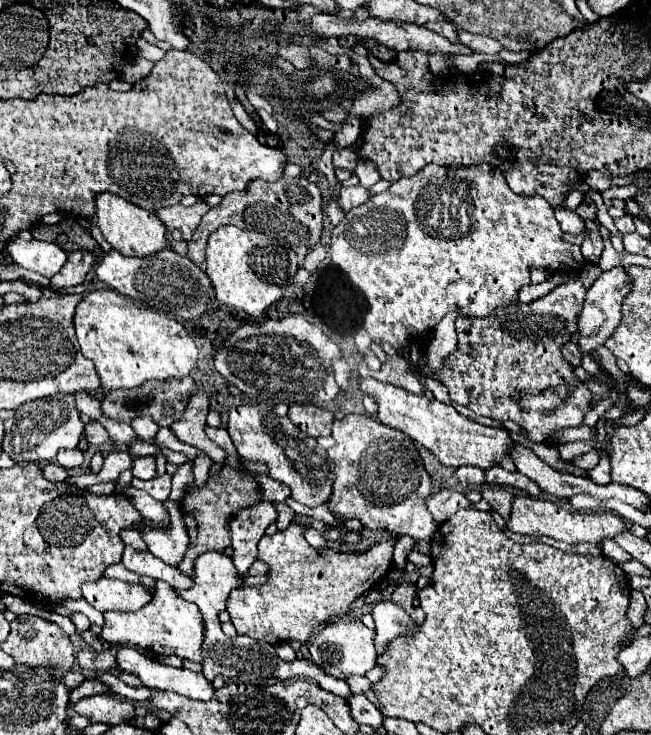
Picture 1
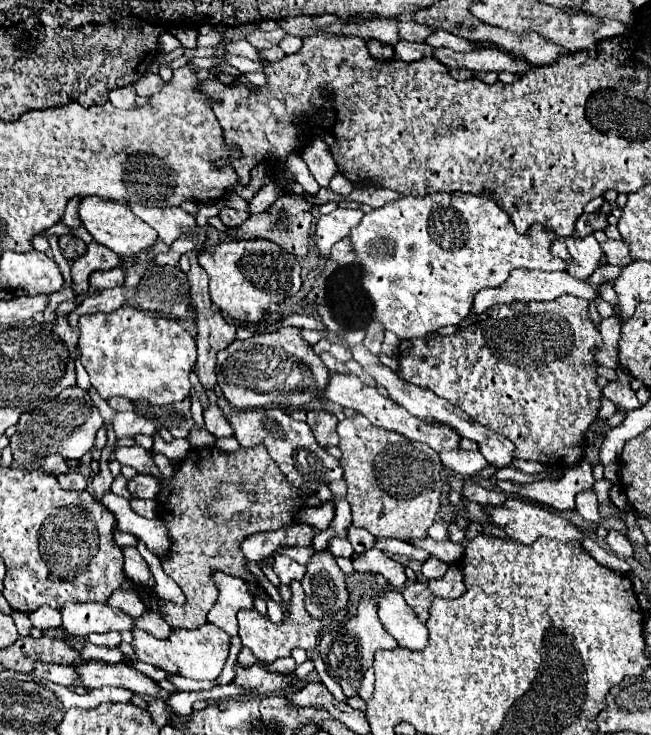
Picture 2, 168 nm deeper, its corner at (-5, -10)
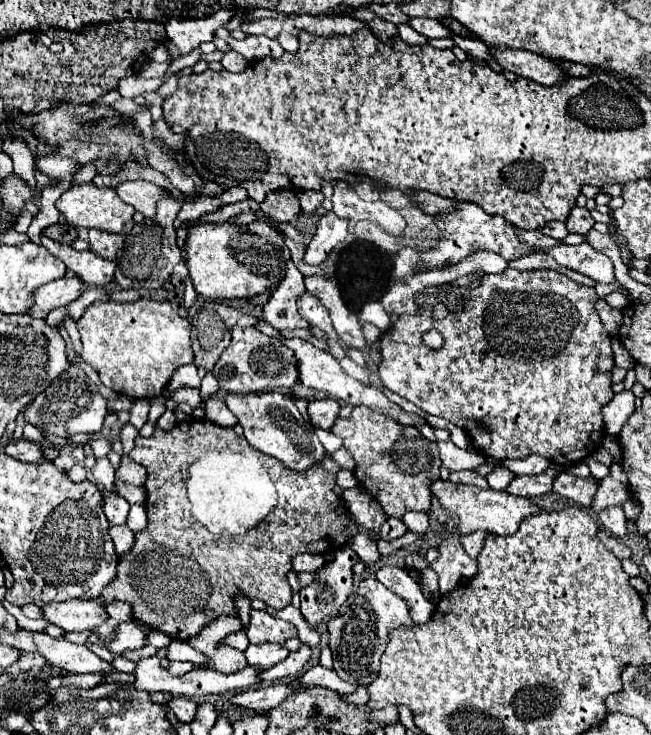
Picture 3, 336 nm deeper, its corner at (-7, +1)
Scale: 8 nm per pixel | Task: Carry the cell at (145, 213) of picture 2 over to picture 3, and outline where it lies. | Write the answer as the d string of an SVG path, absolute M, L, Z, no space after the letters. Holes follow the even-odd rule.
M125 181L121 185L115 187L117 195L133 205L145 219L155 219L155 209L157 209L157 203L163 199L163 197L169 197L171 191L169 189L163 189L155 183L149 183L149 181Z

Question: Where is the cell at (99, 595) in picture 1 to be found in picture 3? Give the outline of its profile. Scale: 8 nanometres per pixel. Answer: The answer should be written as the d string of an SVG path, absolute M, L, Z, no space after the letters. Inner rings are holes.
M69 599L61 603L51 603L43 607L45 619L63 631L89 631L107 621L107 611L97 599Z

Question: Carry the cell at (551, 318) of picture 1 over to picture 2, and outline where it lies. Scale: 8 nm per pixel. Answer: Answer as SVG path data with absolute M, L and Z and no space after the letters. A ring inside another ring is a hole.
M559 296L551 302L497 304L487 316L455 336L411 340L411 348L401 352L399 378L431 390L453 406L467 412L475 422L503 434L515 444L515 458L545 464L547 470L563 472L577 464L585 452L585 432L595 422L601 408L601 388L597 386L595 350L601 348L601 334L595 328L589 302L575 296Z

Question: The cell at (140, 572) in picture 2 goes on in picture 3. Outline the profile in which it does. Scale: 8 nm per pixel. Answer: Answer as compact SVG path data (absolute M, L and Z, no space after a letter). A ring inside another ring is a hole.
M127 525L121 527L109 527L109 535L115 543L115 551L119 557L123 557L125 553L129 553L133 549L133 531Z

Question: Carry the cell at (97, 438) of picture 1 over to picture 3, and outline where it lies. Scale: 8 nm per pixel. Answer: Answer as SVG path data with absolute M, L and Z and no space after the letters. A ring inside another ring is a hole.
M193 419L175 425L169 431L157 429L153 437L137 437L135 449L129 453L129 457L143 465L147 469L147 515L149 525L135 533L135 545L133 551L127 553L127 557L119 559L117 577L103 589L103 601L105 605L113 599L127 601L133 607L133 617L141 623L163 631L165 635L173 639L187 641L189 637L197 635L199 629L205 625L205 621L211 621L219 615L233 615L233 595L235 591L243 591L249 599L261 599L273 609L283 609L291 603L293 591L289 591L289 583L285 579L287 571L291 569L291 557L307 551L307 553L323 553L337 549L345 545L355 533L361 533L361 529L355 525L355 521L349 517L347 509L343 507L341 495L337 495L335 489L335 475L327 473L321 465L315 465L315 469L307 469L303 473L291 471L291 469L277 469L277 485L283 489L277 507L253 529L249 529L245 535L239 537L215 537L209 533L197 519L191 517L191 501L187 497L187 481L189 481L189 467L193 461L203 457L209 451L251 451L253 447L247 443L245 437L235 435L233 429L219 427L207 419Z

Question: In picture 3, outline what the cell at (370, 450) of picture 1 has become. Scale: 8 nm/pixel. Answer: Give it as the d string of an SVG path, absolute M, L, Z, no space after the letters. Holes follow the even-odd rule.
M365 405L351 411L347 419L337 419L333 429L343 439L343 447L355 459L355 477L373 495L387 517L401 519L407 511L427 513L431 509L431 483L439 479L439 449L427 441L417 427L403 427L389 417L383 417Z

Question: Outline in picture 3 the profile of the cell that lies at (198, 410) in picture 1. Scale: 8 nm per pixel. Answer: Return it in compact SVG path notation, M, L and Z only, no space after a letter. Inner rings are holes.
M197 297L189 309L189 321L193 325L193 331L191 331L191 343L193 343L193 351L195 351L195 359L193 363L197 367L203 367L203 369L213 369L213 365L217 363L219 355L225 351L225 347L229 345L231 341L231 329L235 325L241 325L241 327L251 327L251 325L257 325L261 323L259 317L251 317L247 313L241 313L233 307L227 307L225 303L213 303L213 301L207 301L203 297Z

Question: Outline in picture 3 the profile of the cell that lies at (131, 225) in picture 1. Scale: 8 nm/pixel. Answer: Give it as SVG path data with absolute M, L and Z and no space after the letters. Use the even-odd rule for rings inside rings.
M83 183L77 187L67 189L61 199L57 201L57 209L63 213L65 221L77 229L99 229L117 235L129 235L135 227L133 215L137 213L135 207L121 201L121 197L109 187L95 187L93 183Z

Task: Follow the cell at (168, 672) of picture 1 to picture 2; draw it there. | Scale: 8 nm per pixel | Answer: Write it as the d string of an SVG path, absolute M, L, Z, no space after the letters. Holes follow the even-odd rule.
M85 660L75 666L79 680L85 688L95 690L101 686L121 686L129 688L141 696L159 696L167 698L169 692L161 690L155 680L147 678L145 674L137 672L127 664L107 664L101 660Z

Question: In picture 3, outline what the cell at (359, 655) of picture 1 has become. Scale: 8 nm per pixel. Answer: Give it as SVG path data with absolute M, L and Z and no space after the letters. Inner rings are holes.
M375 577L363 579L357 585L357 593L355 593L351 609L347 609L343 615L333 617L327 623L335 673L343 681L349 681L355 685L369 685L371 681L375 681L379 673L379 657L383 655L387 647L389 633L397 627L411 627L411 625L413 621L407 613L407 603L401 597L391 593Z

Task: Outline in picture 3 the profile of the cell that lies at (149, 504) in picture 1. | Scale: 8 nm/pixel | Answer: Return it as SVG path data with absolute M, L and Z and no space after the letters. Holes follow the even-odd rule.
M117 483L117 489L119 489L119 495L125 497L129 503L139 503L139 505L145 505L147 501L147 495L143 491L143 487L135 487L135 485L129 485L129 483Z

